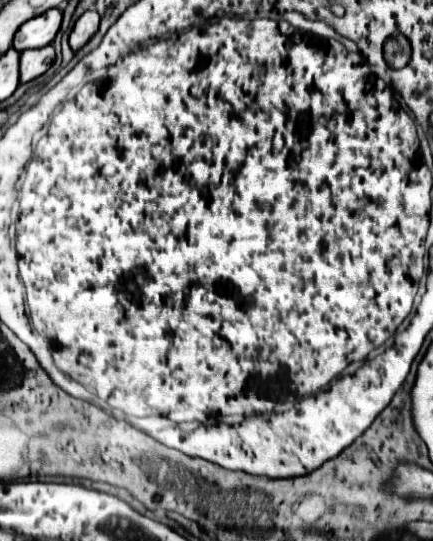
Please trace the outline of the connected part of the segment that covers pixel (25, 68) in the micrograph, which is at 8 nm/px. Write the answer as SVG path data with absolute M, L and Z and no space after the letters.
M53 46L21 52L21 82L29 82L29 80L41 76L43 72L47 72L47 68L53 64L53 60L55 60Z

